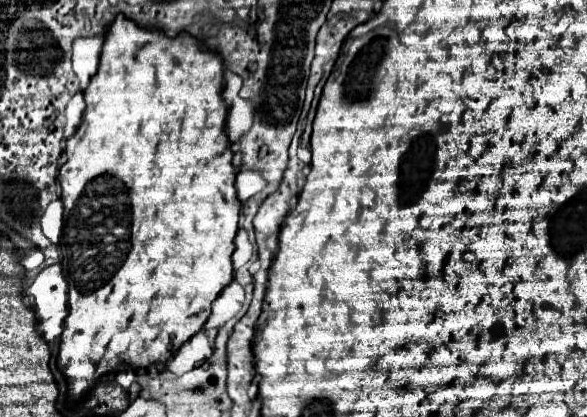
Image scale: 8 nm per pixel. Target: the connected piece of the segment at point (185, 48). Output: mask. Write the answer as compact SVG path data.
M116 17L112 23L110 23L110 29L106 31L106 37L104 37L104 45L102 45L102 55L100 55L100 65L98 65L98 71L96 75L90 79L88 87L84 89L84 101L86 101L86 113L82 117L82 125L78 125L74 137L66 139L66 155L68 155L68 161L60 167L60 183L62 183L62 203L64 203L64 231L62 231L62 239L60 243L60 263L64 267L64 277L68 281L68 317L64 321L64 333L62 333L62 341L60 341L60 353L58 353L58 369L64 373L64 377L70 381L70 397L72 399L78 399L82 397L86 391L90 391L96 383L98 377L106 375L106 373L114 373L120 365L130 365L132 369L138 369L138 367L148 367L150 363L160 363L160 361L166 361L172 357L172 353L182 345L186 343L194 333L198 333L202 329L202 325L206 323L208 315L210 315L210 305L212 301L218 297L218 293L234 279L232 271L232 251L234 251L234 237L236 237L236 231L238 231L238 217L240 217L240 209L242 209L242 203L238 201L238 195L236 195L236 167L232 165L232 149L230 149L230 139L226 135L226 117L228 117L228 105L222 97L222 89L224 89L224 61L222 57L218 57L218 53L210 53L210 49L202 49L202 45L198 45L198 41L194 41L194 37L186 37L186 33L182 33L182 37L176 37L174 41L170 41L170 37L162 37L162 33L158 33L158 29L138 29L138 25L134 25L134 21L126 21L126 17Z

